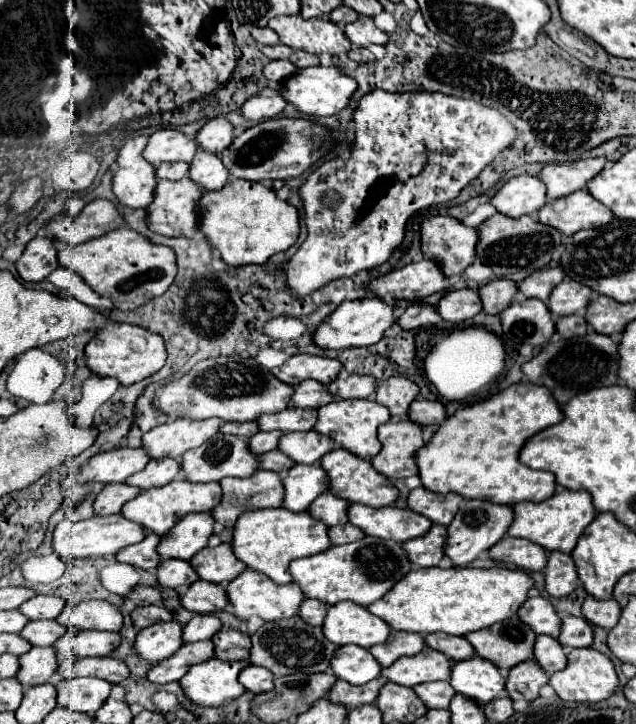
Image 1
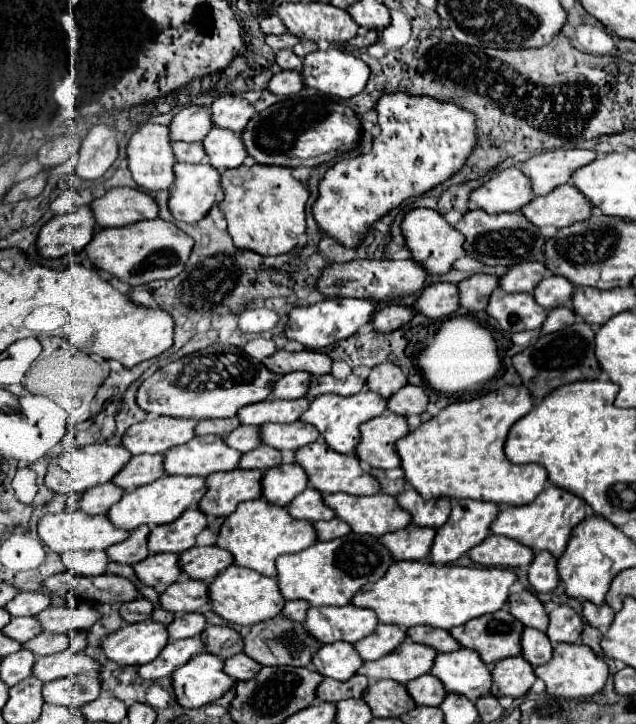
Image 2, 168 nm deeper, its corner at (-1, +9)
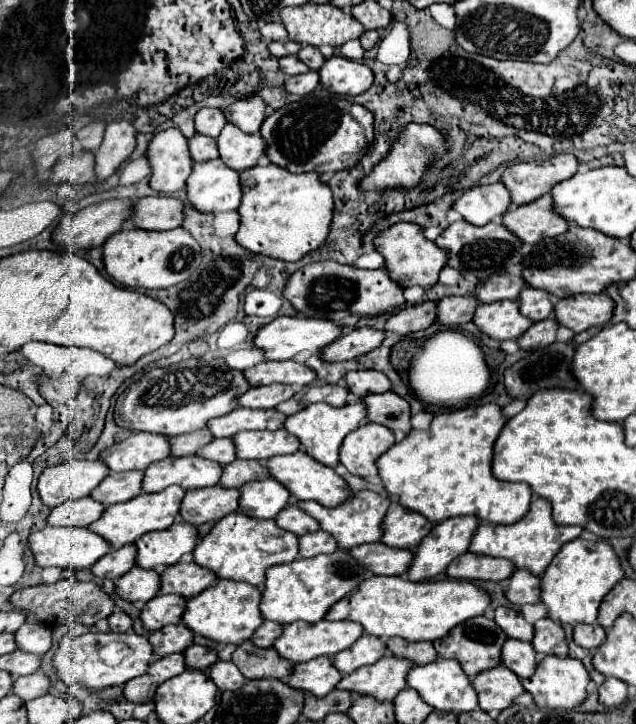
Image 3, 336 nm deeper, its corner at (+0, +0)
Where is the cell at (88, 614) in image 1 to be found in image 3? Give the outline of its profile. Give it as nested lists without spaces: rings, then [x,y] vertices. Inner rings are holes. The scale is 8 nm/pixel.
[[[25,623],[15,631],[15,641],[19,651],[43,655],[51,647],[51,629],[41,623]]]

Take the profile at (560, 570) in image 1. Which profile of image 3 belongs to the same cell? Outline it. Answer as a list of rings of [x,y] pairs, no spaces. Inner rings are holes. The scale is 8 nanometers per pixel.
[[[517,569],[509,579],[505,597],[513,605],[537,603],[539,601],[539,577],[533,577],[525,569]]]

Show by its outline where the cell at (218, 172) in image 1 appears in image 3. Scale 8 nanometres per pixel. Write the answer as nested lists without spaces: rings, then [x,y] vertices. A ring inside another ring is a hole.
[[[227,123],[217,137],[221,159],[235,171],[245,171],[265,159],[265,139],[259,133],[245,133]]]

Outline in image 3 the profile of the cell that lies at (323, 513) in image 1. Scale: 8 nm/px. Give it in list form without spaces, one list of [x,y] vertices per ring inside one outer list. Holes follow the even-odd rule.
[[[287,505],[285,509],[281,509],[281,513],[275,517],[275,523],[281,529],[295,533],[297,537],[301,537],[305,533],[313,533],[319,529],[319,523],[313,517],[305,515],[299,507],[293,507],[293,505]]]

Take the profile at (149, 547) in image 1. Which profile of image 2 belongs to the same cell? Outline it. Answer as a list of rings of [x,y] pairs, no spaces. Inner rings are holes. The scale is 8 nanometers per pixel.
[[[148,526],[136,528],[130,534],[128,540],[110,546],[106,552],[108,552],[108,556],[114,562],[122,562],[122,564],[134,566],[134,564],[142,562],[146,556],[150,556],[150,550],[148,550],[148,534],[150,534],[150,528]]]

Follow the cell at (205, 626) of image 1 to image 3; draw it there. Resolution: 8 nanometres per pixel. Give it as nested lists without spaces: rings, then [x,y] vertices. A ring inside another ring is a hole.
[[[177,623],[177,625],[167,625],[165,629],[149,633],[147,639],[151,643],[153,655],[165,657],[171,653],[183,653],[191,645],[193,633],[183,623]]]

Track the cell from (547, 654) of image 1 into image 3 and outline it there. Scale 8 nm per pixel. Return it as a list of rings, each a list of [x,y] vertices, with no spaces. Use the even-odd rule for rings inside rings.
[[[507,639],[505,647],[501,649],[501,665],[511,669],[519,679],[533,675],[537,665],[533,645],[517,639]]]

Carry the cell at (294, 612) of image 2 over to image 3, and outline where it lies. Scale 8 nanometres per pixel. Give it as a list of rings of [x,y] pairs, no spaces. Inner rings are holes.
[[[263,621],[263,625],[253,633],[253,637],[249,639],[253,645],[257,647],[271,647],[275,637],[279,637],[283,631],[283,627],[279,623],[273,623],[273,621]]]

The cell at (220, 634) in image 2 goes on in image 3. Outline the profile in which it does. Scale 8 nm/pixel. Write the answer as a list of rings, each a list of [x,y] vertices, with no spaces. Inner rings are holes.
[[[201,645],[187,647],[183,651],[183,655],[185,655],[185,665],[189,669],[209,669],[217,661],[217,653],[207,647],[201,647]]]

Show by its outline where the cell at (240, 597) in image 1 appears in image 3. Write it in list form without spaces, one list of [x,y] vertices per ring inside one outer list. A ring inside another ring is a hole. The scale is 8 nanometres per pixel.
[[[219,579],[217,585],[205,589],[203,593],[199,593],[197,597],[187,601],[181,621],[195,635],[203,635],[215,643],[241,645],[263,623],[261,613],[259,613],[259,601],[261,601],[261,591],[257,587],[247,585],[247,583]]]

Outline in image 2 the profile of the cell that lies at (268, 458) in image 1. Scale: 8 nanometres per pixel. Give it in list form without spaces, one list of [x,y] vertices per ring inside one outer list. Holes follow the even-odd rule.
[[[266,444],[246,452],[240,460],[240,468],[258,468],[258,470],[268,470],[278,464],[282,464],[282,454]]]

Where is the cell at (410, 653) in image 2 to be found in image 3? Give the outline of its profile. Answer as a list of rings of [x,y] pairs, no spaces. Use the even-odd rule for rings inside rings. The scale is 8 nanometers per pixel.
[[[383,657],[377,665],[365,665],[345,675],[337,683],[337,689],[369,695],[377,701],[393,701],[393,697],[405,687],[405,677],[411,667],[413,663],[407,659]]]

